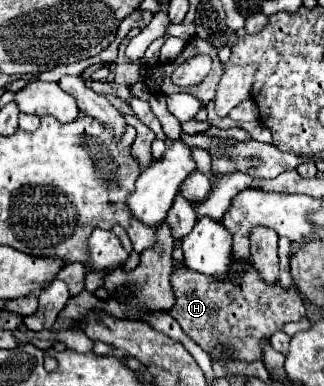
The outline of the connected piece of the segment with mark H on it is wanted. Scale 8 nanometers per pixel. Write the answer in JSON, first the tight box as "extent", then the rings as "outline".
{"extent":[168,258,306,360],"outline":[[[232,258],[228,274],[220,280],[178,266],[170,274],[170,284],[176,302],[168,314],[182,326],[186,336],[208,352],[212,360],[262,360],[264,340],[270,340],[270,336],[282,330],[284,324],[306,318],[306,306],[294,286],[286,290],[280,284],[264,282],[258,270],[246,260]]]}

